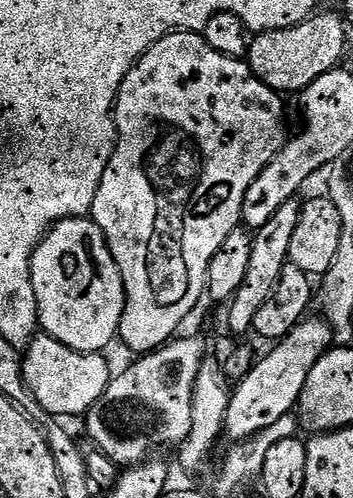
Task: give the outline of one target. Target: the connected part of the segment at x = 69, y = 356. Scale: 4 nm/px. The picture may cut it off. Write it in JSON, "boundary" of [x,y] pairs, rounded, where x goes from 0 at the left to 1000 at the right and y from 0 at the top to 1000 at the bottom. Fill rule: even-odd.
{"boundary":[[[108,671],[82,697],[68,701],[59,741],[65,759],[88,791],[144,833],[164,839],[184,835],[238,837],[252,821],[292,799],[314,761],[300,717],[280,707],[215,707],[178,687],[125,671]]]}

